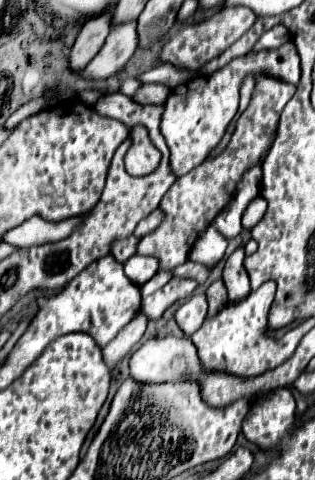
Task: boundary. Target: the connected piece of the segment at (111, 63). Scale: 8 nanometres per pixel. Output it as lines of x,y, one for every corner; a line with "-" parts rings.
137,20
113,26
99,54
85,66
83,76
87,80
105,80
113,76
133,56
135,48
137,48

